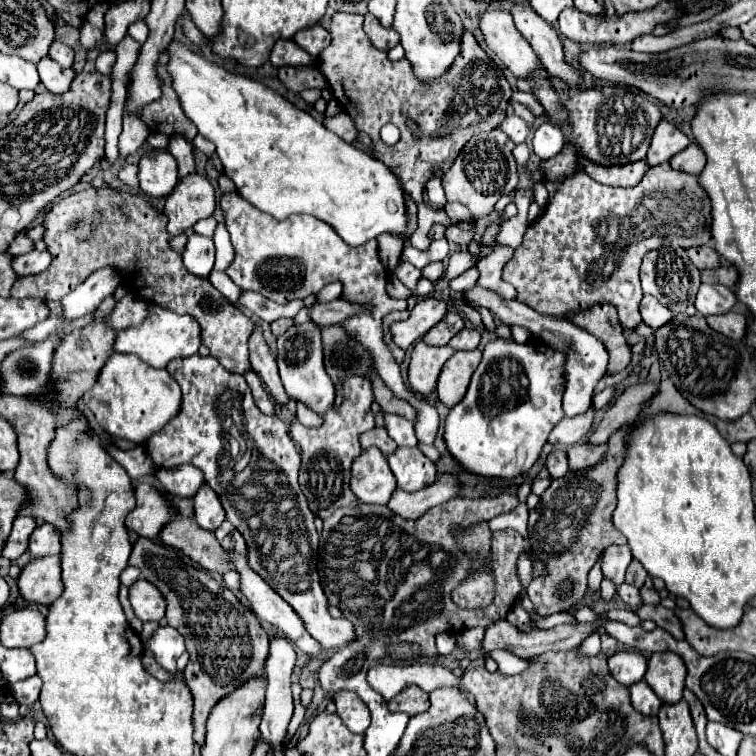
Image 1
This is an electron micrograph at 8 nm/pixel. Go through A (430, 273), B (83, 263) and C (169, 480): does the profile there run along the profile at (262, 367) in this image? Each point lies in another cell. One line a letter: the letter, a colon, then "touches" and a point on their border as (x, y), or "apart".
A: apart
B: touches (248, 349)
C: apart

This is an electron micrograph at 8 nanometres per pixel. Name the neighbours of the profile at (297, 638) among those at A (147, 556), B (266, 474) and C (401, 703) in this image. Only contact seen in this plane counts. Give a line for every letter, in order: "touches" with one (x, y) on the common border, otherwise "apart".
A: touches (257, 616)
B: touches (286, 602)
C: apart

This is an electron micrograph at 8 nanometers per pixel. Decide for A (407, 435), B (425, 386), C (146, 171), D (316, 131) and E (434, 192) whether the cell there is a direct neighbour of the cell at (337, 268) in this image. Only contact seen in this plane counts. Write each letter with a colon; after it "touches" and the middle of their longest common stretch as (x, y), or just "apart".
A: touches (415, 432)
B: touches (415, 393)
C: apart
D: touches (306, 214)
E: apart

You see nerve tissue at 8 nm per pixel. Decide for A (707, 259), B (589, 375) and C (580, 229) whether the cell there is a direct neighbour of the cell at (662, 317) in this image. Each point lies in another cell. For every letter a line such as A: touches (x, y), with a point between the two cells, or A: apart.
A: apart
B: apart
C: touches (639, 308)

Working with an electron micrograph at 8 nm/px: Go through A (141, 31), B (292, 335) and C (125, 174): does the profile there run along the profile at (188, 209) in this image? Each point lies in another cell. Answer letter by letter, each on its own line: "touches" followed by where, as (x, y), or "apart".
A: apart
B: apart
C: apart

